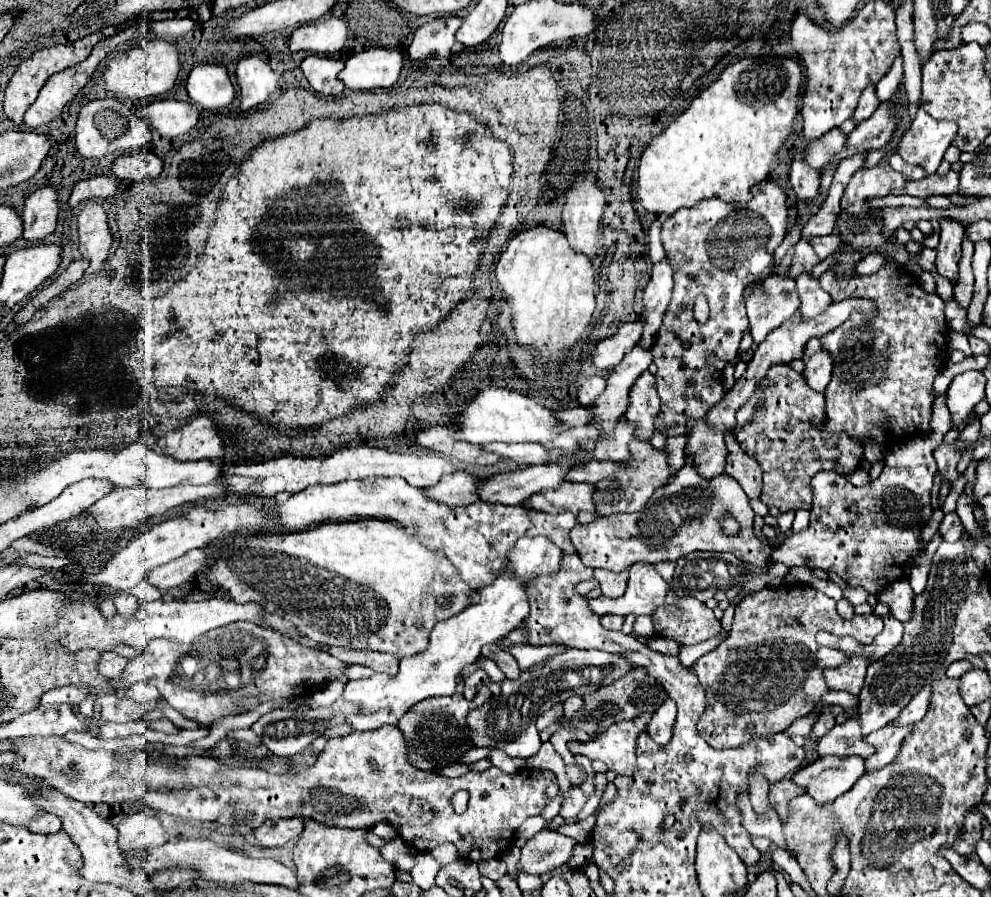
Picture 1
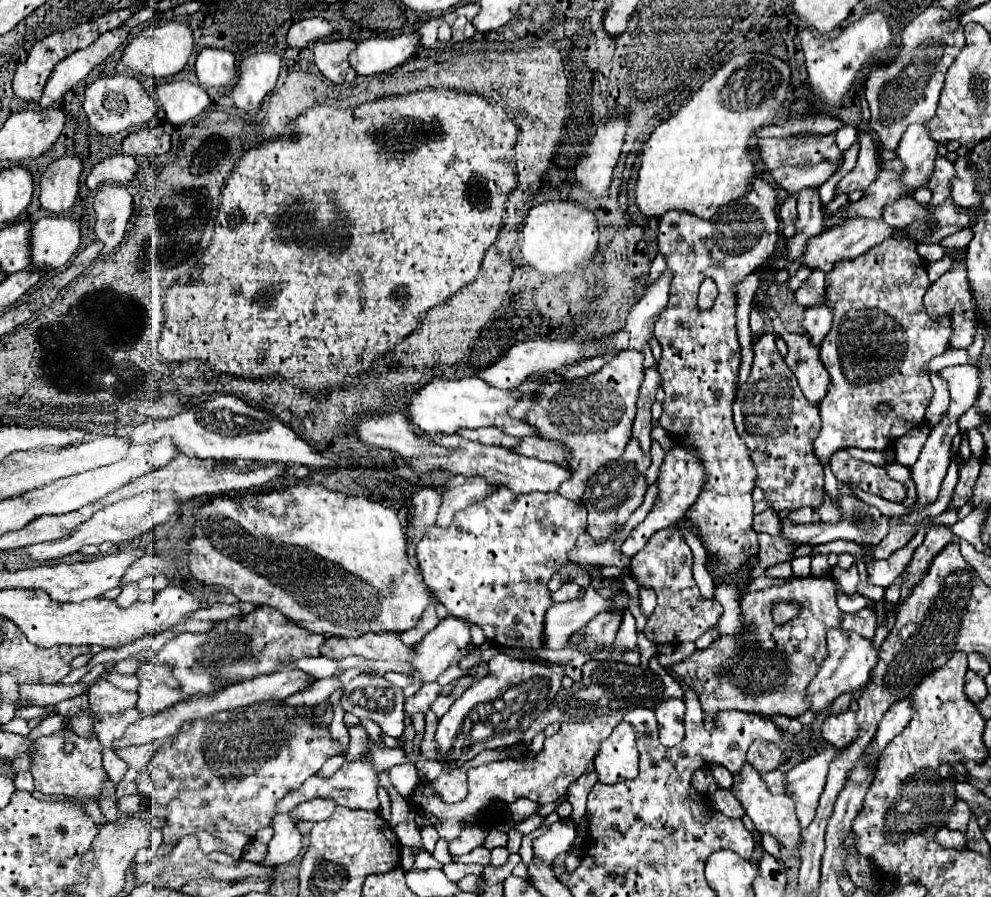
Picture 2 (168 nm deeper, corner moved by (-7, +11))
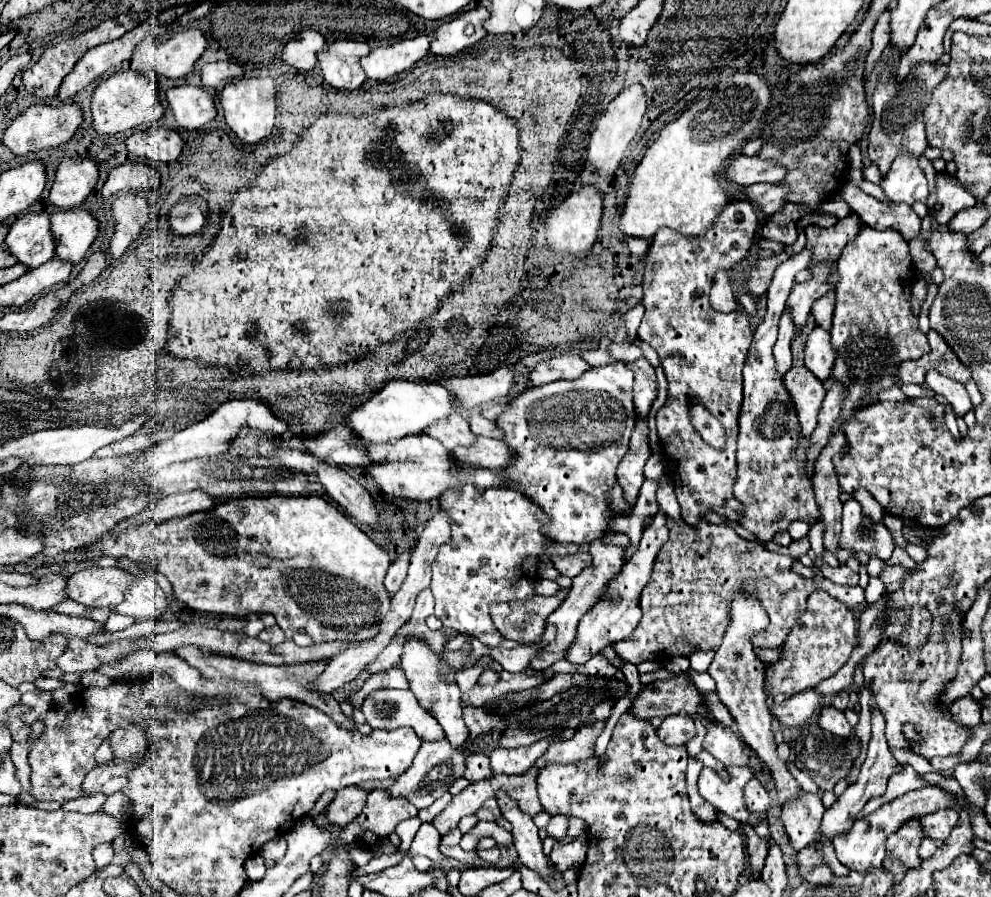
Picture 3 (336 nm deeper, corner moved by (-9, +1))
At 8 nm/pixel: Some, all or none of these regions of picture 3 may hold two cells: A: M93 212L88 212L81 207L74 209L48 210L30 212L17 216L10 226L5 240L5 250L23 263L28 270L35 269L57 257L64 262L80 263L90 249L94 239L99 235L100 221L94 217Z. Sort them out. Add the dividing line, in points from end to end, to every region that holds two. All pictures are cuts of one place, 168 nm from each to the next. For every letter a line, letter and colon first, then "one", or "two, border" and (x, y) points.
A: two, border (51, 211), (50, 229), (54, 239), (55, 255)

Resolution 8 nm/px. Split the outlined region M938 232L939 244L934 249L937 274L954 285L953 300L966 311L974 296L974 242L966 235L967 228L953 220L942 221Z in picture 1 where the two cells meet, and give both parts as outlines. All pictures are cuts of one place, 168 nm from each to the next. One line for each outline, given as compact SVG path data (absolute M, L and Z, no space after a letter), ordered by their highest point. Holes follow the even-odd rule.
M945 220L940 223L938 232L939 244L934 249L937 274L944 276L951 284L955 285L958 283L958 264L961 261L962 240L968 230L953 220Z
M965 235L962 240L962 255L959 262L958 283L953 288L953 300L958 303L963 310L969 309L974 296L974 272L972 269L972 259L974 253L974 242Z

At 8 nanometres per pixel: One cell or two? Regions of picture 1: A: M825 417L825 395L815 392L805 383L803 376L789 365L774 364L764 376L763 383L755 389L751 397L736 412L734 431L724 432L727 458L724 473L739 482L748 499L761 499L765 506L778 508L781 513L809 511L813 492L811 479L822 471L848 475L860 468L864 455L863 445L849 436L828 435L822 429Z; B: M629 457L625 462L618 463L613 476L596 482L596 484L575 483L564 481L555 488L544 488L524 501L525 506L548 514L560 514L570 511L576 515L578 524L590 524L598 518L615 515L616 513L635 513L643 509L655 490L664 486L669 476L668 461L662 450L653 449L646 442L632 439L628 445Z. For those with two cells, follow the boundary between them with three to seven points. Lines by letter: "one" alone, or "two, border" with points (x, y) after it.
A: two, border (733, 432), (732, 434), (738, 445), (761, 470), (760, 497)
B: two, border (592, 485), (593, 493), (591, 497), (594, 510), (592, 512), (581, 510), (576, 515)

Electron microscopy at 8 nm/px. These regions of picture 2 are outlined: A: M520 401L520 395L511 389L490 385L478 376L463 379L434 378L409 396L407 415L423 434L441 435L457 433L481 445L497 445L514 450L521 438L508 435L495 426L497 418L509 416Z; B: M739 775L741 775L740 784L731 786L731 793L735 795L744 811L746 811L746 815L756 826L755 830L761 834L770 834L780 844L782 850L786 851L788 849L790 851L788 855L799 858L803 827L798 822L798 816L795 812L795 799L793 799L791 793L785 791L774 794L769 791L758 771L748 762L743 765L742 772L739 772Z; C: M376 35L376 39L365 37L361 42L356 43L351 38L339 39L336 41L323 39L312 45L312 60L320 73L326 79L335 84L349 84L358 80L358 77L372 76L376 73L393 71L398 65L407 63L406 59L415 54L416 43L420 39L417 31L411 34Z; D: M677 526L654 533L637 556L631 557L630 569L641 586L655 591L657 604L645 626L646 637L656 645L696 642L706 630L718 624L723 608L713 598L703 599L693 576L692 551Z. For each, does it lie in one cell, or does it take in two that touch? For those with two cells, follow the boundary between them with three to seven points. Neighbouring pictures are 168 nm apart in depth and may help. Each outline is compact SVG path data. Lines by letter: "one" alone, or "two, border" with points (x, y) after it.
A: two, border (495, 426), (481, 426), (472, 429), (461, 428), (458, 433)
B: one
C: two, border (357, 43), (348, 55), (348, 62), (358, 76)
D: one

